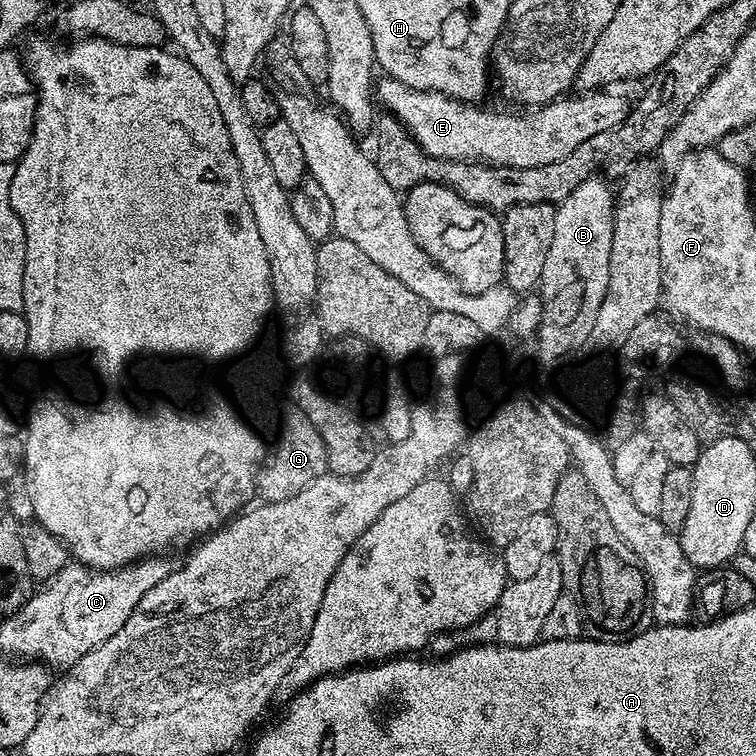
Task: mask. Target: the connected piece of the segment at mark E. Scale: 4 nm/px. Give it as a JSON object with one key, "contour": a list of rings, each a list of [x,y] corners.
{"contour":[[[384,78],[374,88],[375,99],[388,107],[385,109],[403,124],[427,156],[491,164],[497,168],[533,168],[558,162],[558,158],[566,158],[566,154],[578,150],[594,134],[617,128],[628,119],[630,104],[616,90],[576,95],[537,107],[533,116],[507,116],[504,112],[483,112],[475,103],[454,100],[441,92],[407,88],[391,78]]]}

